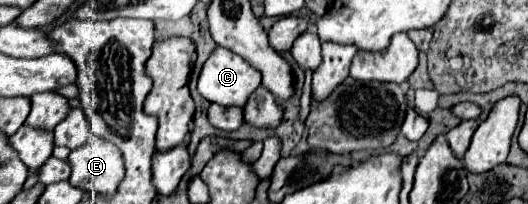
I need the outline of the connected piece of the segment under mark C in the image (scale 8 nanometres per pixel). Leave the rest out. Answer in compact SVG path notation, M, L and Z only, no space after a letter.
M216 48L212 52L212 56L206 60L202 74L198 78L198 92L208 100L208 102L216 102L220 106L240 106L244 108L250 94L260 86L260 72L256 68L252 68L244 58L240 58L238 54L226 50L226 48Z

